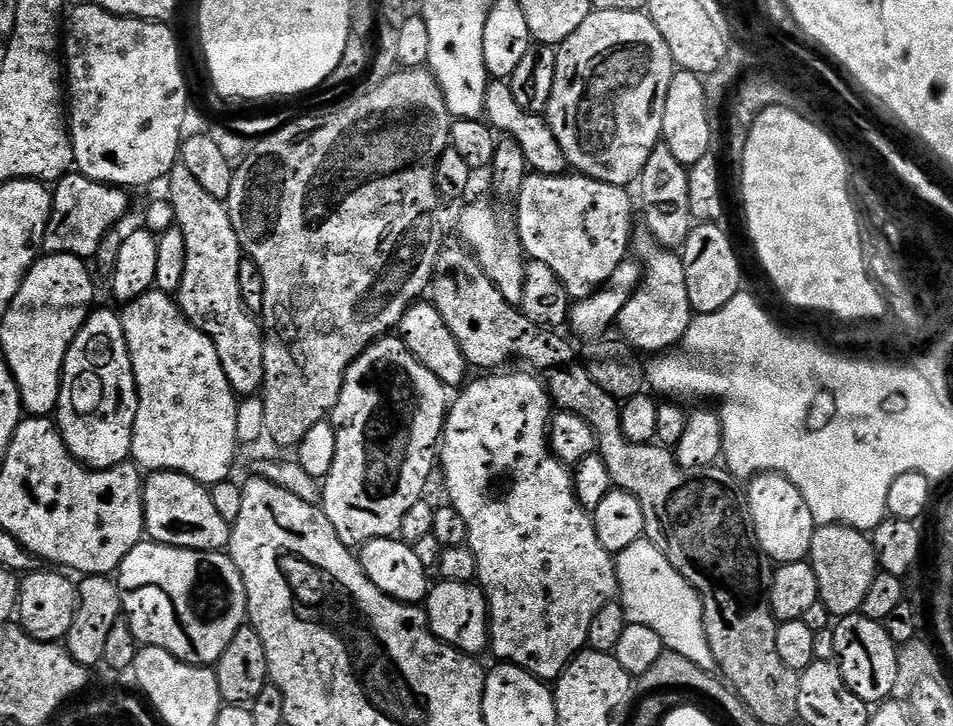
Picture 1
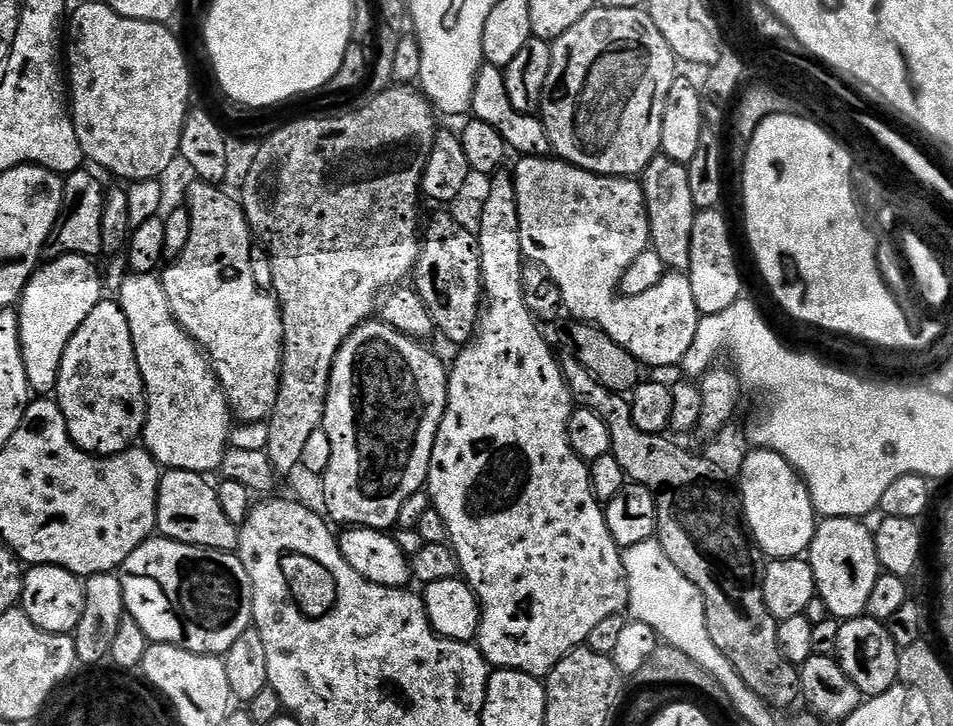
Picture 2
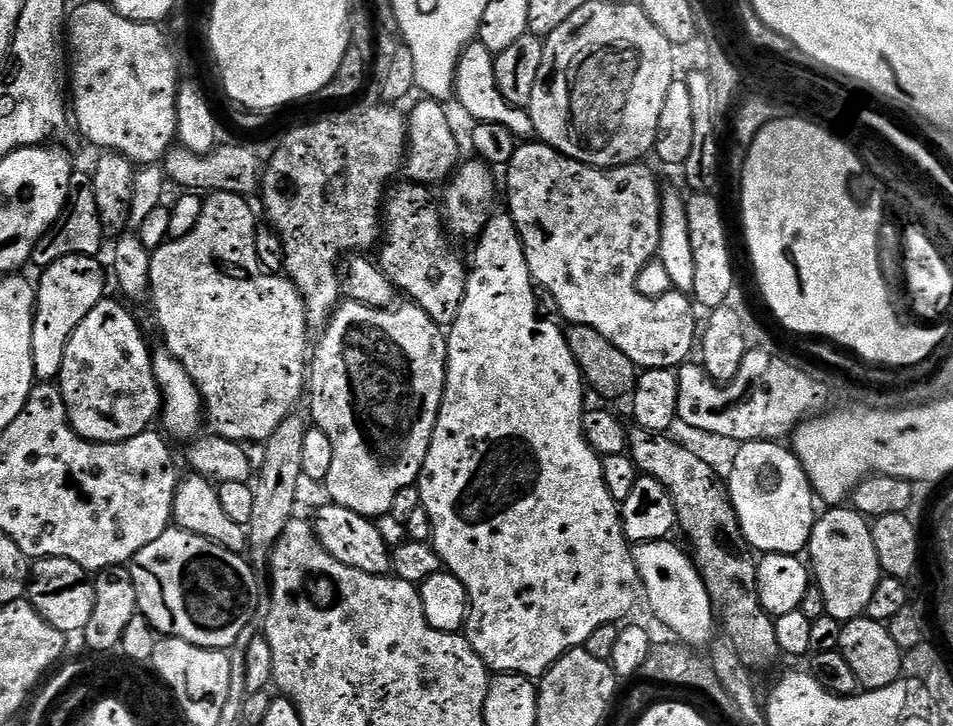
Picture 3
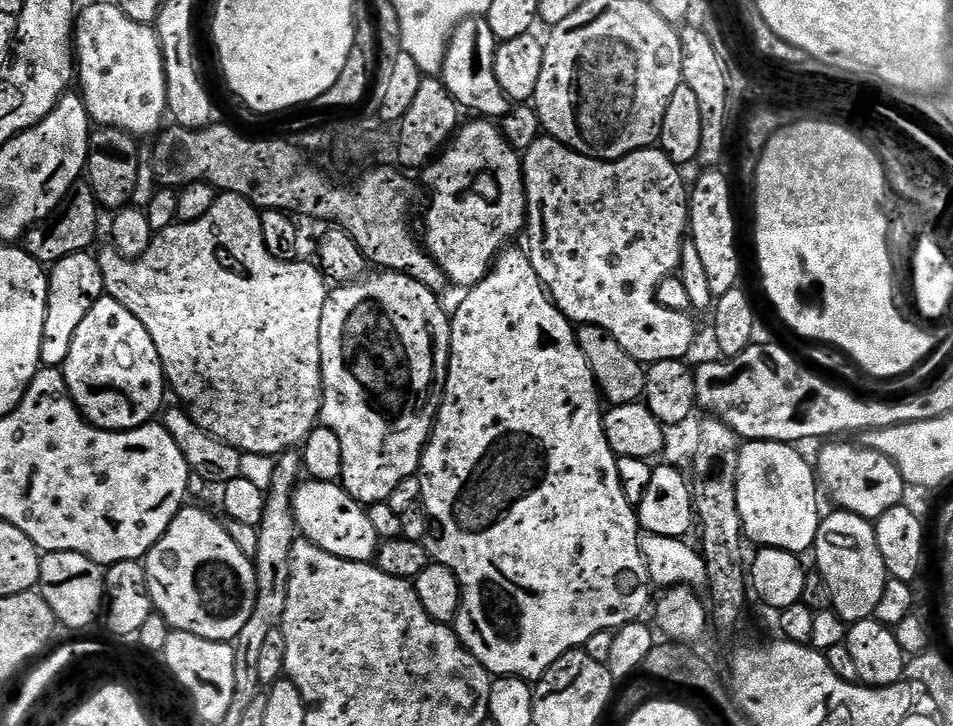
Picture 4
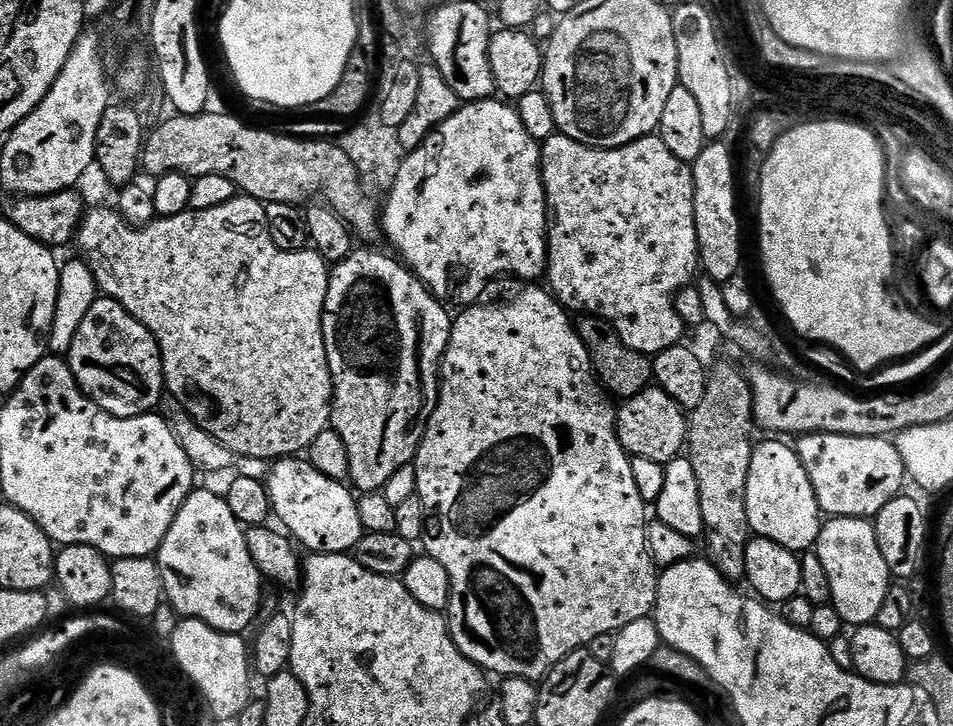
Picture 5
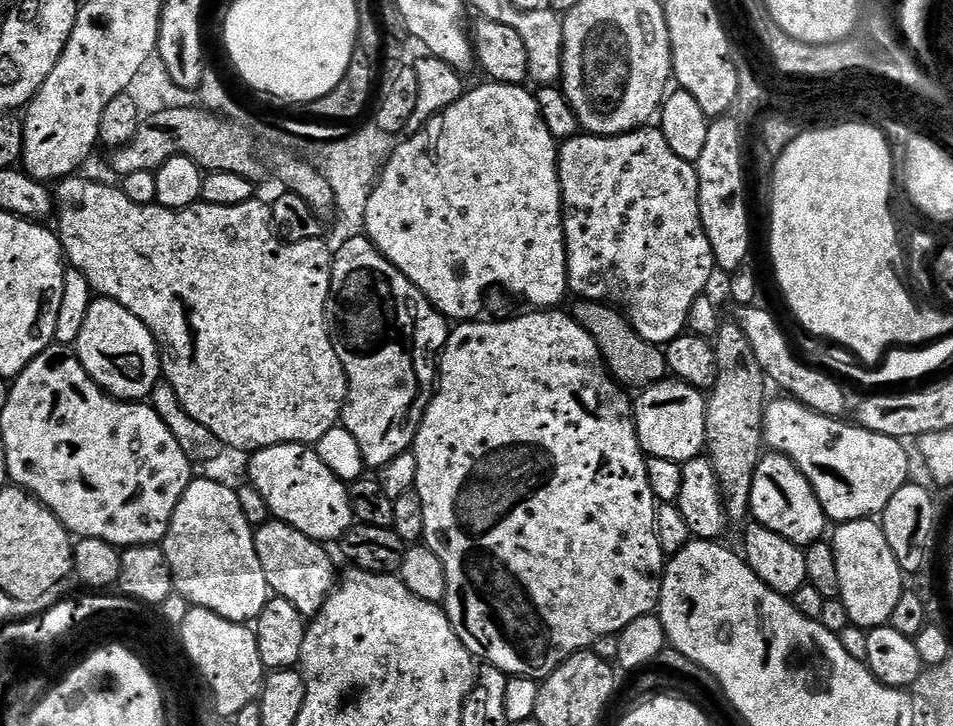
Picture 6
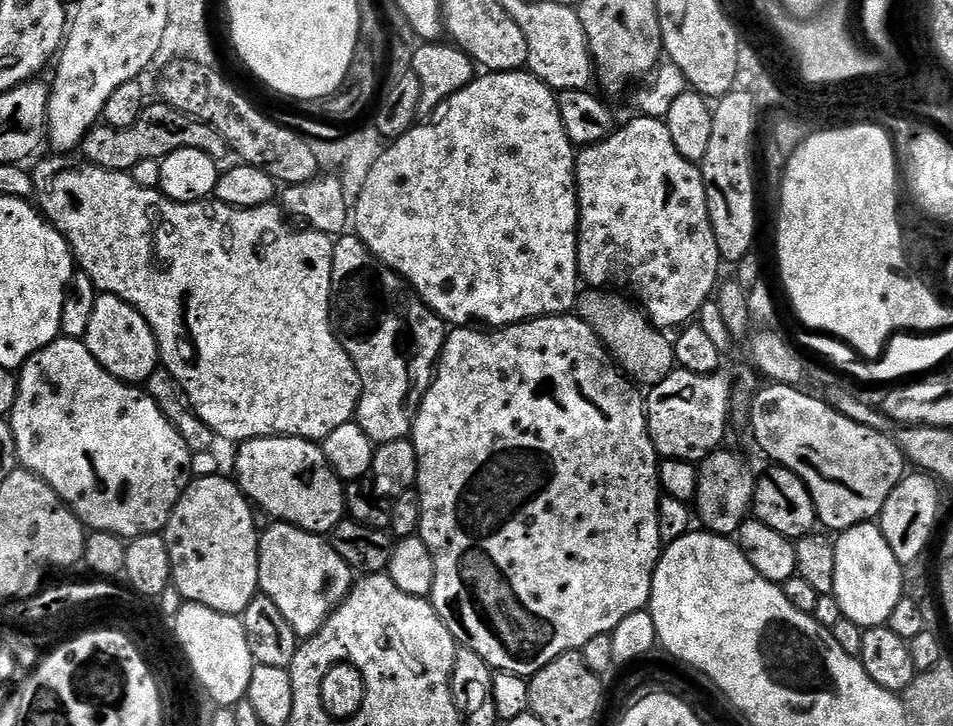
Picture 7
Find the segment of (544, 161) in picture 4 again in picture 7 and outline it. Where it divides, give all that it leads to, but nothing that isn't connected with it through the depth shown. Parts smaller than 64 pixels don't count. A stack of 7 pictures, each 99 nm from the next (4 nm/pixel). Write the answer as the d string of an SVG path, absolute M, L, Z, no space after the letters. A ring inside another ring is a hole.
M643 114L637 117L637 120L630 121L625 128L624 125L617 127L616 131L600 144L590 144L579 149L576 158L576 197L580 200L580 226L576 238L576 262L580 266L579 279L589 288L607 289L609 286L615 286L623 290L644 309L653 326L661 330L669 330L668 328L680 330L689 322L695 321L700 315L702 306L713 299L718 281L721 279L720 251L718 242L714 238L714 226L710 222L703 171L686 158L682 158L682 154L678 154L678 146L674 146L674 141L670 138L670 130L663 119Z

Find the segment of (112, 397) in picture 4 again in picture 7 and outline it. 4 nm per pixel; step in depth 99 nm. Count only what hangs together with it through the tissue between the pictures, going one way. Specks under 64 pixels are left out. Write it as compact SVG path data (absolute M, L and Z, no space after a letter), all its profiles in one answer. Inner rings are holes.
M97 295L94 314L90 314L90 326L82 339L102 367L127 384L143 385L160 364L160 348L146 318L137 308L117 296Z

